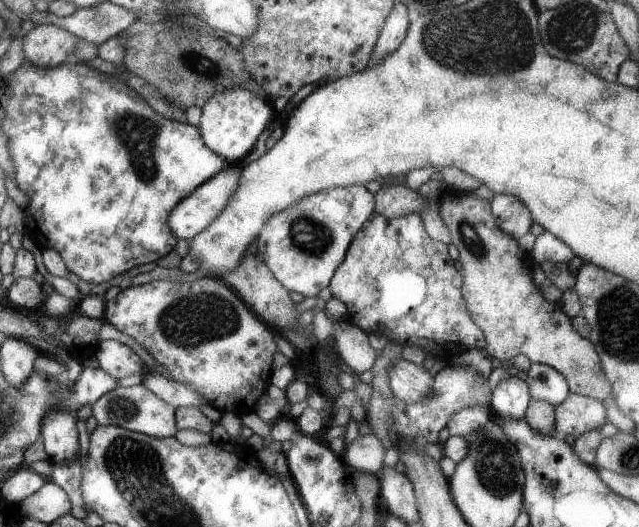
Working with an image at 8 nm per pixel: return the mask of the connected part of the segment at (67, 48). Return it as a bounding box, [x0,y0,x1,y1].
[24,24,80,69]

